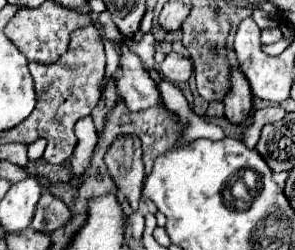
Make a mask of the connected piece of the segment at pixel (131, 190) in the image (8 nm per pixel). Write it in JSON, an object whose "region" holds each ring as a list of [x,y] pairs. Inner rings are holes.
{"region":[[[120,135],[106,151],[104,163],[118,185],[118,195],[124,195],[128,205],[136,211],[144,187],[142,141],[136,135]]]}

